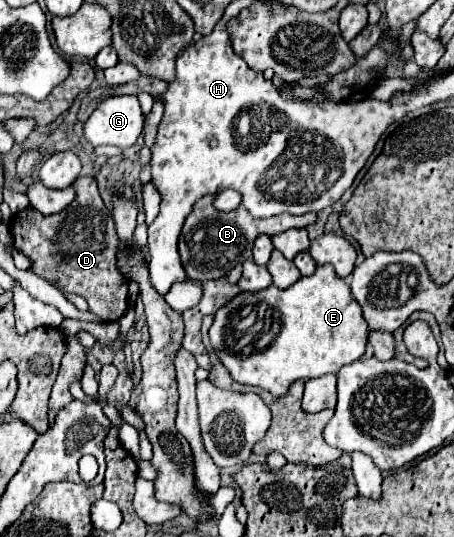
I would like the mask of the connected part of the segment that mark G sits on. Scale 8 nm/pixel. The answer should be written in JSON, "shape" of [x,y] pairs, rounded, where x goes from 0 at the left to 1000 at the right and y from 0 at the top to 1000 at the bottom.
{"shape":[[[297,177],[231,184],[187,225],[187,259],[214,270],[289,274],[315,248],[315,207]]]}

